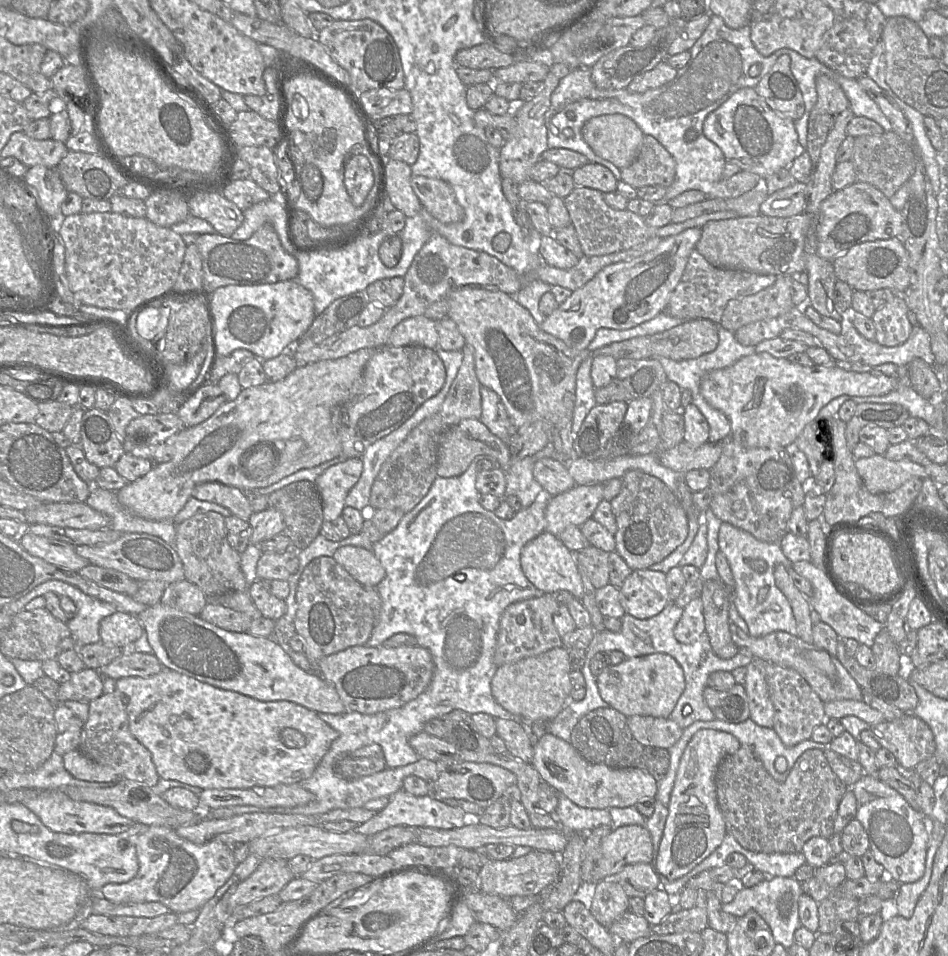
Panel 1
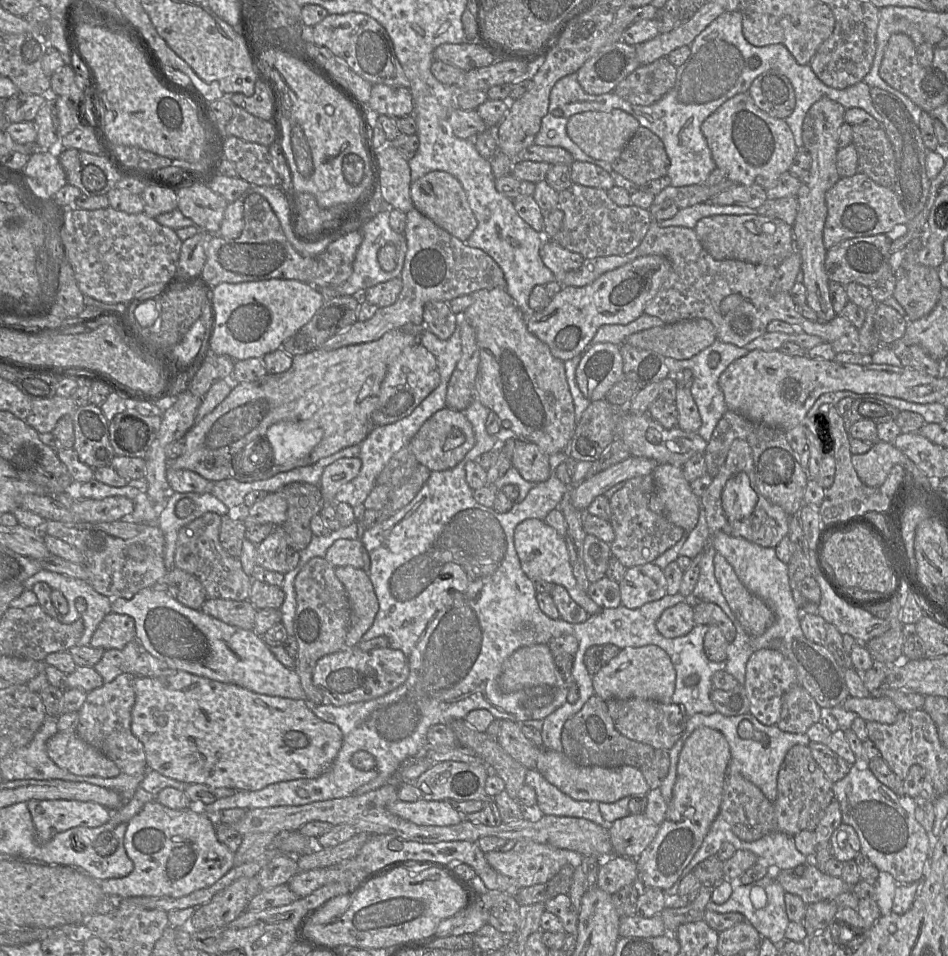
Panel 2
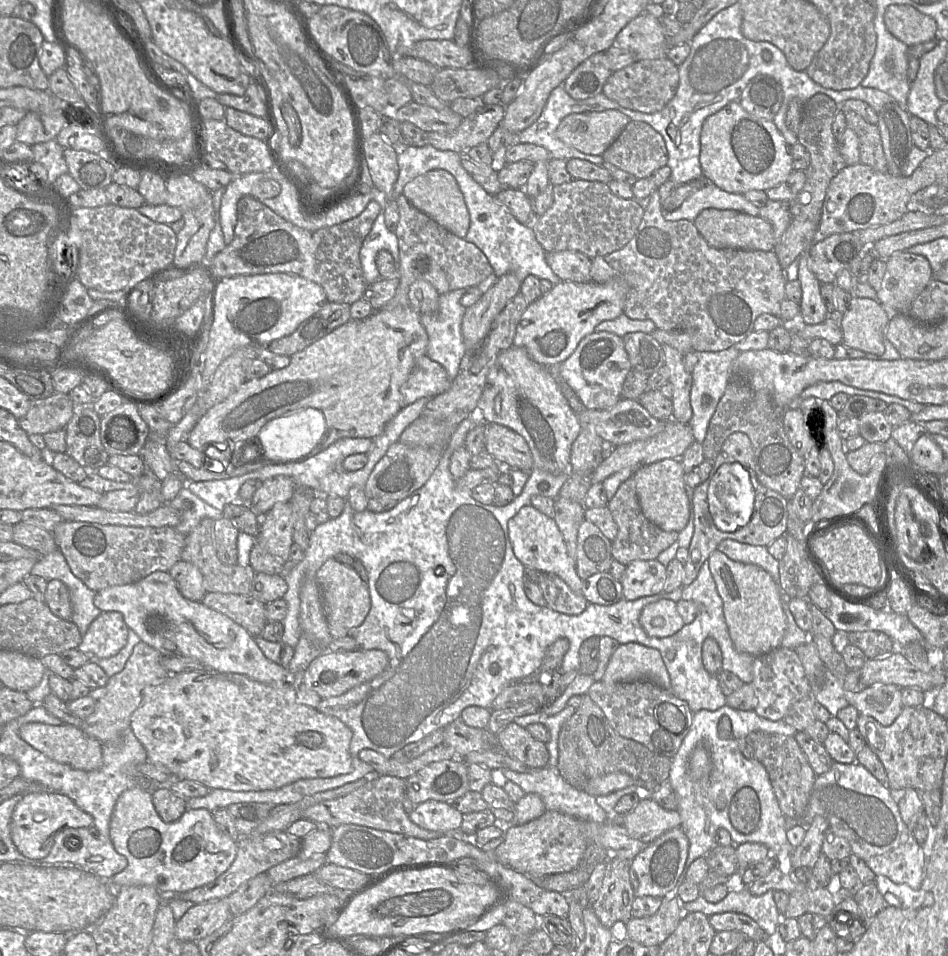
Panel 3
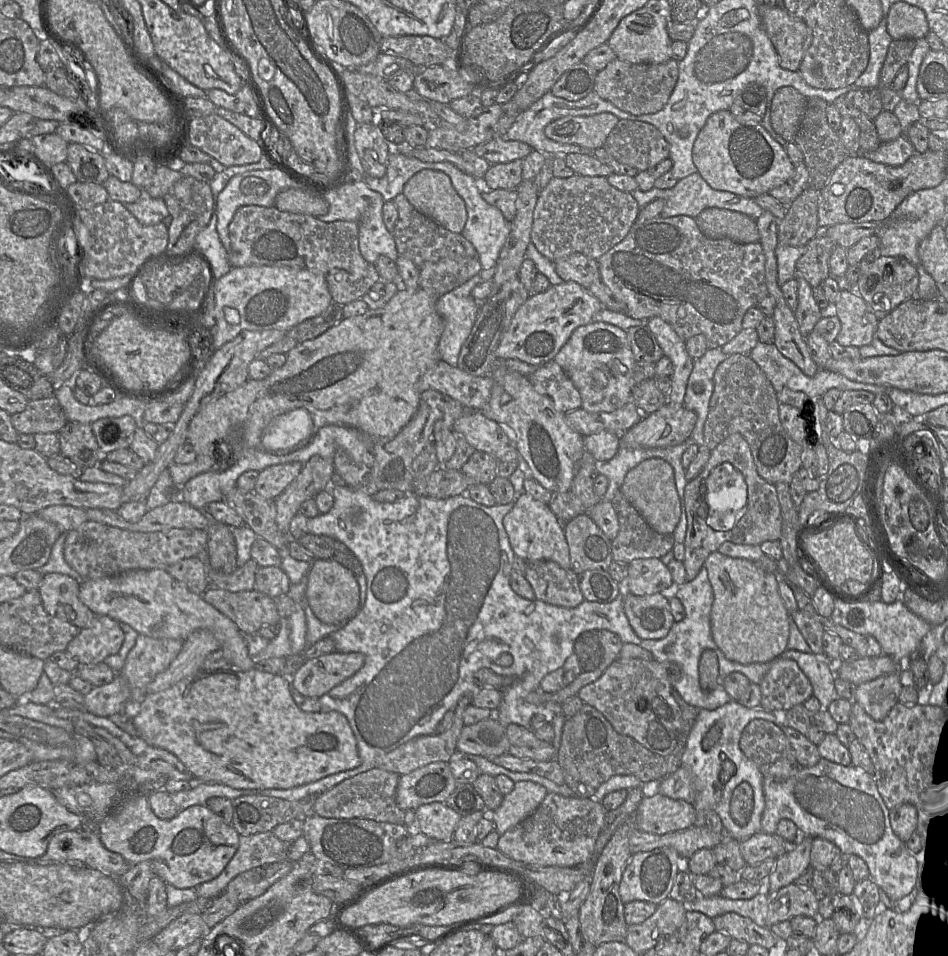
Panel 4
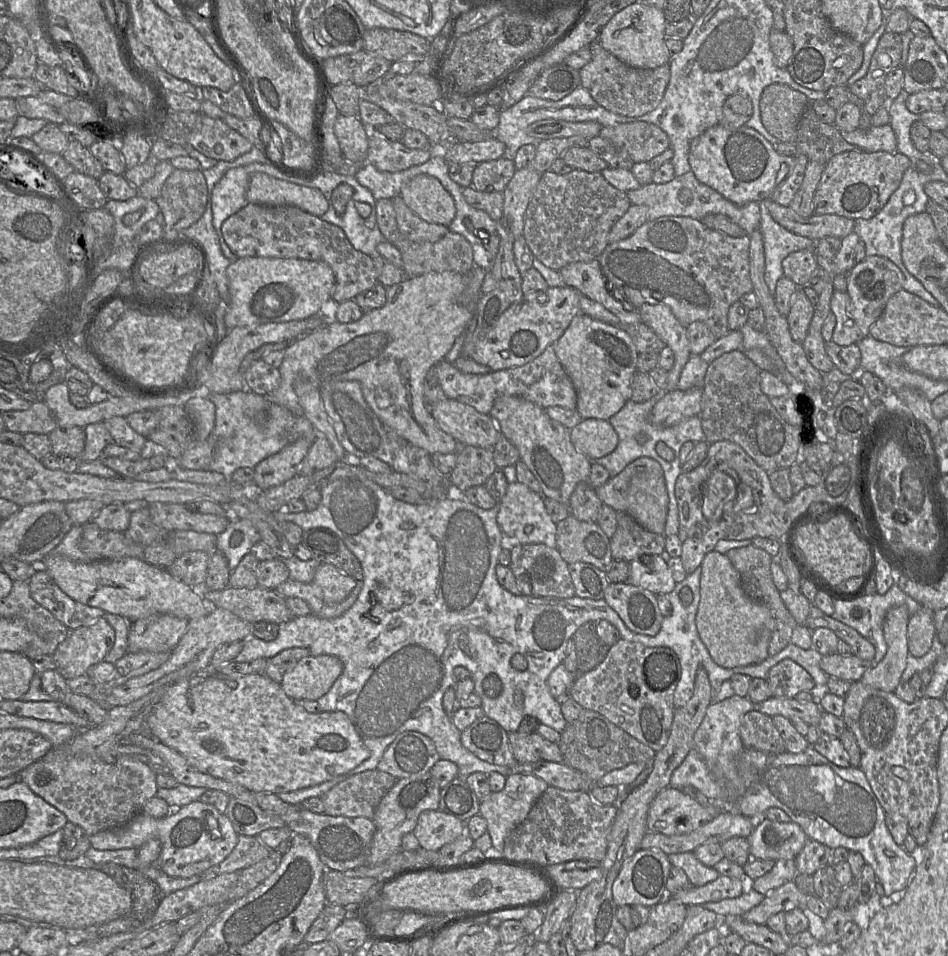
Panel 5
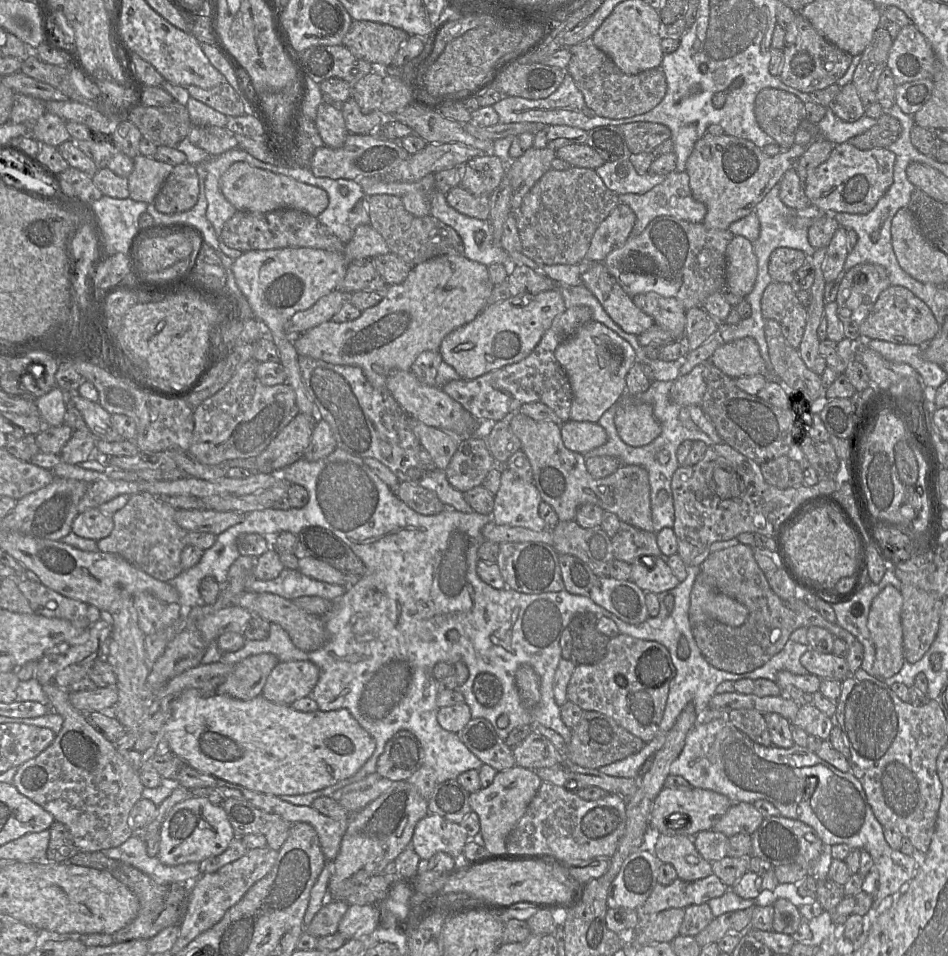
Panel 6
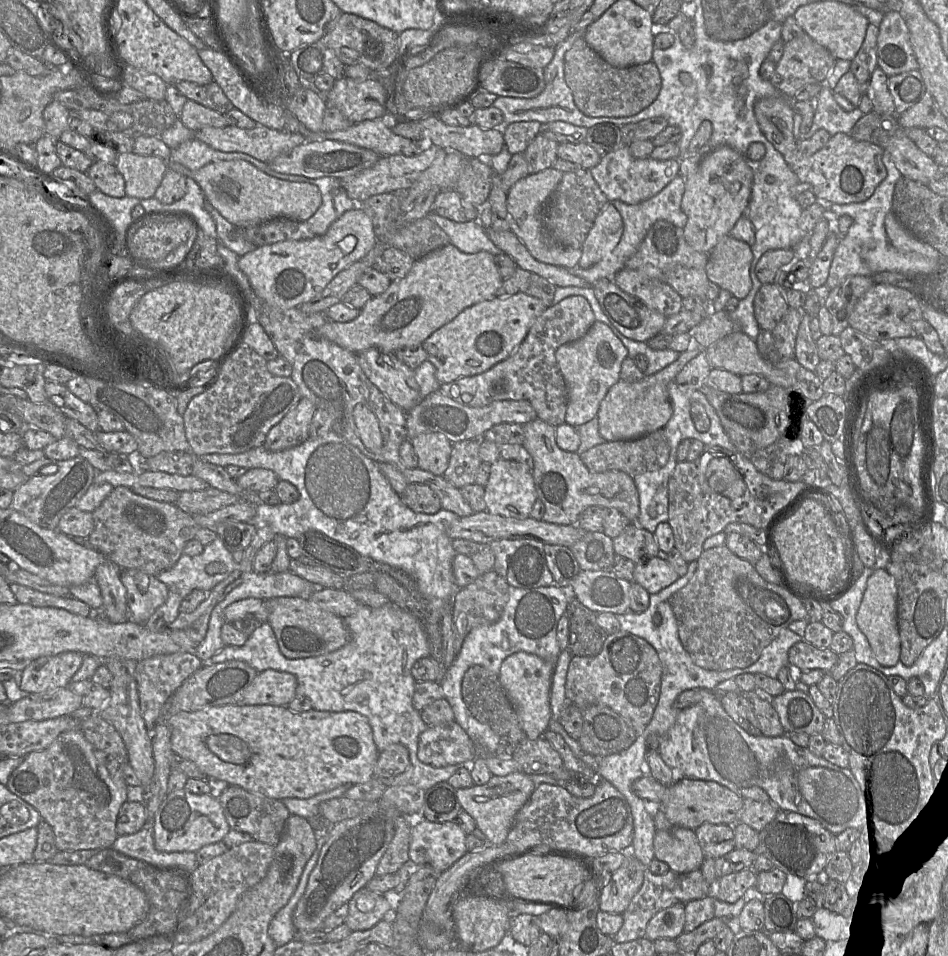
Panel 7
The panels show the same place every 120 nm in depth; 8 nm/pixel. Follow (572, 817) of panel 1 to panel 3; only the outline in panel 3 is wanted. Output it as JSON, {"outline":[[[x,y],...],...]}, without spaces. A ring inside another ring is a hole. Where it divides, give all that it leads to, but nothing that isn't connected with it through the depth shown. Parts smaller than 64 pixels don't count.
{"outline":[[[547,766],[541,769],[531,769],[526,773],[503,769],[502,771],[494,771],[494,781],[497,778],[499,781],[509,780],[516,783],[526,794],[534,793],[539,795],[548,811],[558,811],[580,820],[597,823],[606,823],[609,821],[607,813],[597,804],[596,797],[583,791],[583,789],[577,789],[570,785],[561,776],[556,767]]]}

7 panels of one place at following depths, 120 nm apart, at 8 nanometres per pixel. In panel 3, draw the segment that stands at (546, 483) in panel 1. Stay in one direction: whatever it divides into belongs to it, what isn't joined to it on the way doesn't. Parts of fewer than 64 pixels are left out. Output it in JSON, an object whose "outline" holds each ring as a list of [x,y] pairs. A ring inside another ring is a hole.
{"outline":[[[486,423],[484,426],[485,451],[504,468],[531,471],[533,457],[521,435],[496,423]]]}

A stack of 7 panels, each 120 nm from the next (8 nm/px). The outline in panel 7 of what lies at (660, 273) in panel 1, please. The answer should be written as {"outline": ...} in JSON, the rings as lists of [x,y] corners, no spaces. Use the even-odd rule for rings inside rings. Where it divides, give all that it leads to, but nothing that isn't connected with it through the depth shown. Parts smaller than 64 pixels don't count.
{"outline":[[[519,292],[506,298],[493,297],[464,309],[422,343],[422,347],[428,354],[427,360],[435,367],[435,376],[438,382],[442,385],[453,382],[460,377],[483,373],[498,362],[510,357],[525,339],[535,320],[547,308],[540,299]]]}

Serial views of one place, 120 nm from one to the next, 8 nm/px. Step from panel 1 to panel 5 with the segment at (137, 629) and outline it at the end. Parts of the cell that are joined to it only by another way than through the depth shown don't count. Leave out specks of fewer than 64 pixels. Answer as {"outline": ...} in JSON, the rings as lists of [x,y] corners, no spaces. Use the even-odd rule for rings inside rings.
{"outline":[[[105,617],[71,630],[52,657],[56,670],[70,680],[104,660],[115,643],[115,631]]]}

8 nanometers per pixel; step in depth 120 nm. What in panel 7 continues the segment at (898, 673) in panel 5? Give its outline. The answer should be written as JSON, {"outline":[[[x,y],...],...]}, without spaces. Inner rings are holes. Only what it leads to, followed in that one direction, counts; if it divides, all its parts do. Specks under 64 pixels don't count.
{"outline":[[[885,568],[874,569],[867,580],[856,622],[866,637],[875,659],[884,667],[895,666],[900,661],[901,642],[897,621],[898,591],[894,578]]]}

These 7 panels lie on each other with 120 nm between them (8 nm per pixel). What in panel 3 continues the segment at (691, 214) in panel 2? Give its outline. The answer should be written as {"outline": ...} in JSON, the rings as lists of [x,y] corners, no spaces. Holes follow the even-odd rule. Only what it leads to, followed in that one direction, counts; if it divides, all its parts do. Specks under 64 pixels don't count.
{"outline":[[[705,179],[705,184],[677,209],[663,210],[663,216],[669,221],[681,219],[694,221],[697,215],[706,208],[732,209],[752,216],[759,215],[759,208],[746,199],[743,194],[724,191],[712,181]]]}

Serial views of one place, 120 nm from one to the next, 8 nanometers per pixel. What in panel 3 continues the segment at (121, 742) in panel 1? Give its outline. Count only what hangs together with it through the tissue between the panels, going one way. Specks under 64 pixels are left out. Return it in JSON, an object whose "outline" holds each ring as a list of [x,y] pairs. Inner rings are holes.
{"outline":[[[142,640],[135,645],[123,670],[111,676],[105,686],[91,689],[88,695],[95,700],[95,709],[82,720],[80,729],[101,743],[118,741],[122,733],[130,728],[130,718],[142,702],[146,687],[165,679],[169,673],[162,664],[164,656]]]}

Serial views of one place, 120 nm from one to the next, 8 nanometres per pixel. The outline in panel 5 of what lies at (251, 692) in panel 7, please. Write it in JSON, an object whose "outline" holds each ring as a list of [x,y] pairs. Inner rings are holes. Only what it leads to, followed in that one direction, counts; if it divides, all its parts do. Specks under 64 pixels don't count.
{"outline":[[[331,655],[308,656],[287,671],[279,683],[292,700],[317,701],[343,671],[342,661]]]}

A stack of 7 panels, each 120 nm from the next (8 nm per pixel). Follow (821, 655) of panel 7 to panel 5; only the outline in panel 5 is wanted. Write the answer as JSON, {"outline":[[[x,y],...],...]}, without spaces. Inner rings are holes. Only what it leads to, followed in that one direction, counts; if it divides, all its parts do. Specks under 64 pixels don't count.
{"outline":[[[836,653],[823,656],[820,667],[830,677],[856,682],[860,681],[868,669],[872,668],[872,662],[862,660],[855,655],[842,656]]]}

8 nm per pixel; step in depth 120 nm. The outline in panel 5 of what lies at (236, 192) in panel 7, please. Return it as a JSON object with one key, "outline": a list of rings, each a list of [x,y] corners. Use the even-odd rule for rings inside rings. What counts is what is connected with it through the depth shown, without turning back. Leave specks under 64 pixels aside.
{"outline":[[[262,172],[251,175],[246,198],[249,203],[265,206],[296,206],[318,217],[329,208],[329,201],[319,189],[280,180]]]}

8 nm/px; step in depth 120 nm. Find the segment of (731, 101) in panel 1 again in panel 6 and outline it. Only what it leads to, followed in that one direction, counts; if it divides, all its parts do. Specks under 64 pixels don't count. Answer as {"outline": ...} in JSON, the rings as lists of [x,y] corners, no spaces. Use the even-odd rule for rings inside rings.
{"outline":[[[705,133],[696,141],[686,163],[686,172],[690,178],[693,197],[706,205],[707,213],[703,224],[708,228],[727,230],[729,226],[754,211],[756,205],[782,179],[786,171],[794,168],[808,146],[793,144],[788,150],[770,157],[762,152],[753,142],[731,135],[710,135]]]}

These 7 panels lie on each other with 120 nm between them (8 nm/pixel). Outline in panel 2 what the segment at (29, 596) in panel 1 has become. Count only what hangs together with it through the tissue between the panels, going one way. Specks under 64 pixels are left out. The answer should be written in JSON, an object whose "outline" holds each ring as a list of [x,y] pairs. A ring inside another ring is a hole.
{"outline":[[[44,569],[24,581],[24,589],[31,590],[37,582],[45,582],[52,589],[59,590],[65,596],[68,601],[69,611],[60,617],[60,621],[64,624],[71,624],[81,620],[84,631],[77,645],[89,645],[99,623],[107,614],[112,612],[112,599],[96,592],[84,580]]]}

